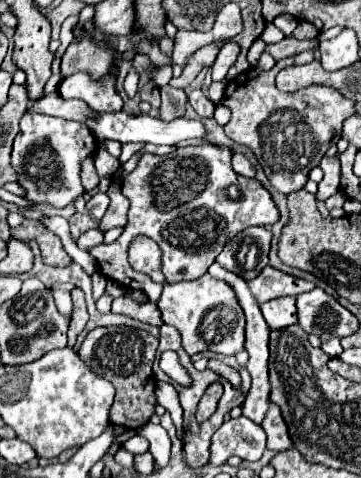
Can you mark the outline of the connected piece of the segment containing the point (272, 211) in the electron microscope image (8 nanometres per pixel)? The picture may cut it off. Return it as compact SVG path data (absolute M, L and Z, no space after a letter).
M200 144L200 146L186 146L176 150L174 156L156 156L156 154L142 154L138 160L138 166L124 176L122 180L122 194L130 200L130 210L128 210L128 224L124 226L122 236L112 242L112 244L100 244L90 250L94 260L100 266L100 272L124 286L126 290L140 288L142 292L148 294L150 302L156 304L156 300L162 294L162 286L156 284L148 274L136 272L128 262L126 262L126 246L130 244L132 236L136 234L146 234L150 236L162 250L162 272L168 282L182 282L182 280L196 280L202 274L206 274L208 266L216 260L216 256L222 252L222 248L232 240L232 236L240 234L242 230L250 226L270 226L274 224L280 214L278 208L274 206L268 190L252 178L244 178L232 170L230 164L232 152L224 146L214 146L214 144Z

